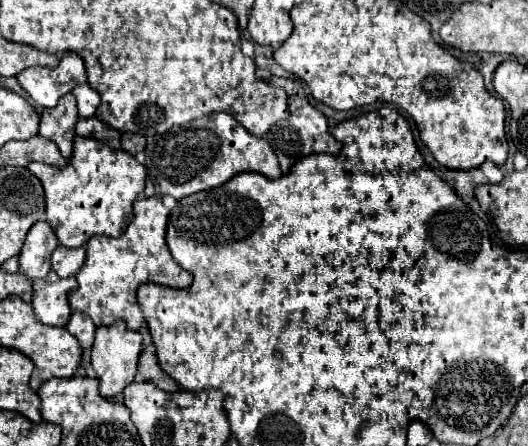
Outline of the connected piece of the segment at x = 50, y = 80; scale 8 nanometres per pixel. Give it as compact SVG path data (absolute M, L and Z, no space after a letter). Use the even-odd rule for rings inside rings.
M68 51L62 55L58 67L28 67L16 79L40 107L56 107L62 95L70 93L76 85L86 83L86 69L82 57Z

